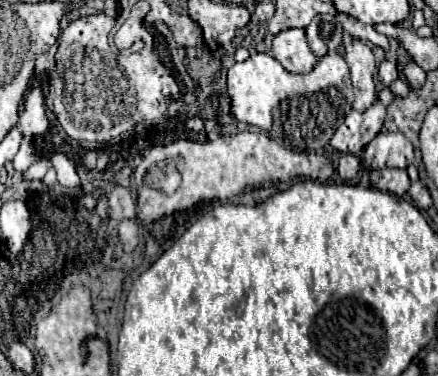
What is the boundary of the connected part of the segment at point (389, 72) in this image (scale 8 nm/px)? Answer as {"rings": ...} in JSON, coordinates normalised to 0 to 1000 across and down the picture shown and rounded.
{"rings":[[[877,157],[877,162],[868,168],[868,178],[863,178],[863,210],[868,210],[868,221],[872,221],[877,231],[886,231],[895,215],[904,215],[904,210],[909,210],[904,168]]]}

